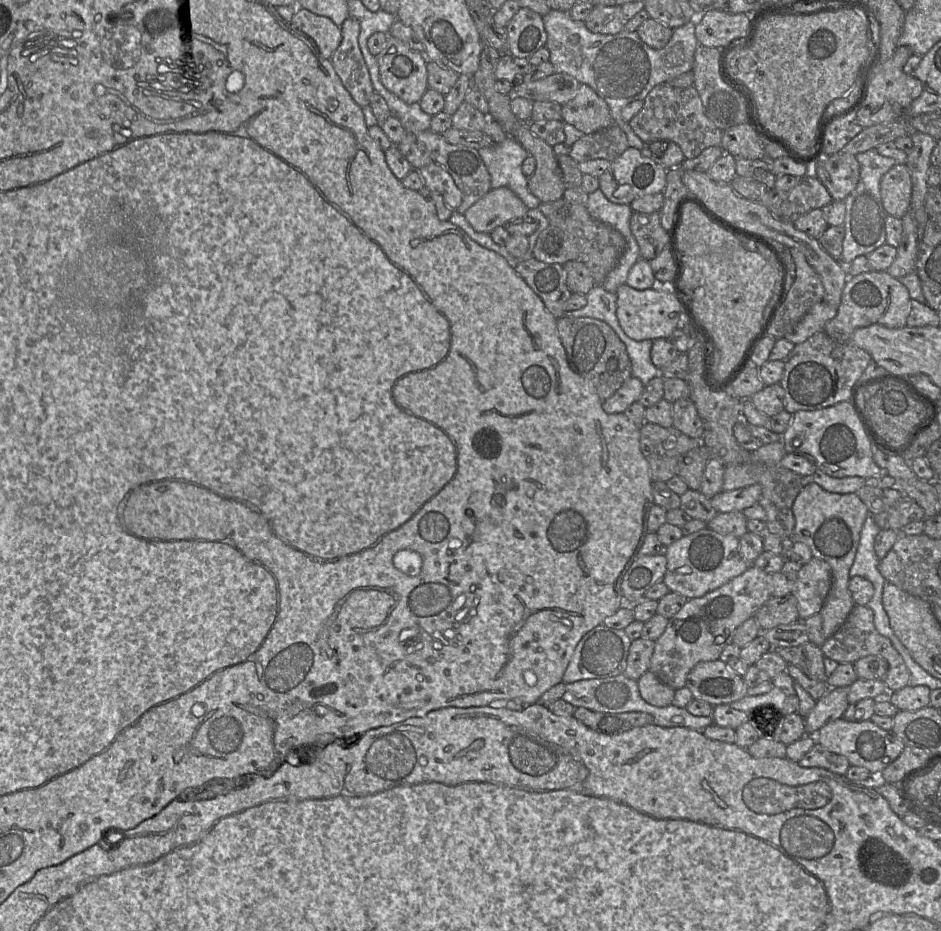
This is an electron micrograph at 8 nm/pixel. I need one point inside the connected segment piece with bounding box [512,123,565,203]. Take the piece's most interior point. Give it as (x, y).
(546, 183)

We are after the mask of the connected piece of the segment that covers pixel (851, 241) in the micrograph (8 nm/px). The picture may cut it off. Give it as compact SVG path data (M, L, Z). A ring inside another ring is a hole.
M869 150L855 155L860 166L860 179L854 190L844 199L845 219L843 228L843 250L840 263L849 265L856 257L867 256L878 247L886 244L885 218L888 215L883 208L880 195L882 177L898 162L884 157L875 150Z

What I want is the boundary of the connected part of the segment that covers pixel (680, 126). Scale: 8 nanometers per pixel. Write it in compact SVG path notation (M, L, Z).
M669 83L655 86L643 100L642 109L628 122L633 132L644 142L666 140L677 144L686 159L692 159L703 150L712 146L721 146L723 131L717 128L706 116L702 101L694 87L677 88Z

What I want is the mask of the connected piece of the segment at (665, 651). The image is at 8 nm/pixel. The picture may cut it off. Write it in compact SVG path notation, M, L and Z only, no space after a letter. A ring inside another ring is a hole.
M754 565L733 578L721 587L708 592L702 597L688 599L684 606L670 619L663 634L655 641L653 655L650 660L651 671L661 682L674 690L683 688L692 668L706 661L720 658L723 649L733 643L735 630L747 619L754 616L757 610L771 597L768 587L768 574Z

